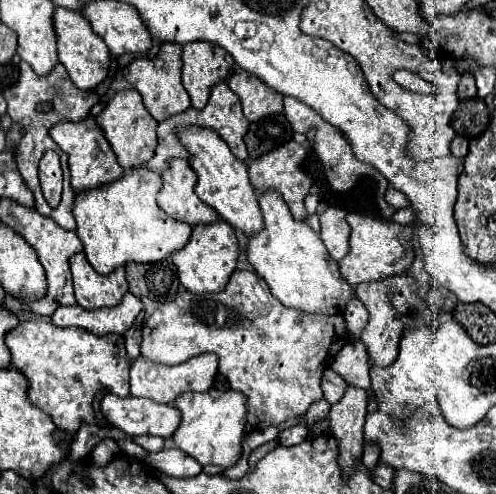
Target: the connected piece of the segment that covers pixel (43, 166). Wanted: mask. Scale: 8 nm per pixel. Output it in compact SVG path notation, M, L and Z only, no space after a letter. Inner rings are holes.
M47 150L39 162L39 180L41 180L41 190L45 200L49 202L51 208L57 208L61 200L61 166L59 166L59 156L53 150Z

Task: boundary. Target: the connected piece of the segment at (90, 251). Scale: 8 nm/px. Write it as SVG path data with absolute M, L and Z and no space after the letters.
M133 168L121 180L77 194L73 214L77 220L77 234L85 246L89 264L99 274L111 274L115 268L129 262L147 264L159 262L173 252L181 250L191 236L191 226L171 220L157 206L157 194L161 190L161 176L147 168Z

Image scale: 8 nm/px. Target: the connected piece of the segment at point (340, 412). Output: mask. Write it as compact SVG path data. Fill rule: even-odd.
M349 386L345 396L331 406L329 430L339 440L339 460L343 472L349 474L363 454L363 424L367 416L369 396L361 388Z

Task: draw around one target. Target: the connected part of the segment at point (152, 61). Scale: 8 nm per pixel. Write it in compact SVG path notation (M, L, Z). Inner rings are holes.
M165 42L165 44L161 44L155 58L137 58L137 60L133 60L123 70L123 78L133 88L139 90L139 94L143 96L143 104L145 104L147 112L157 122L163 122L169 116L181 114L183 110L187 110L191 106L189 104L189 94L185 92L183 84L181 84L181 46L179 44Z

